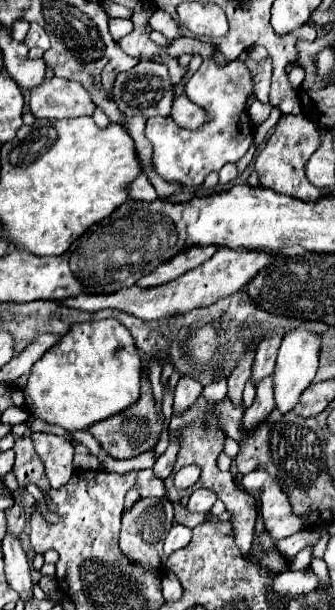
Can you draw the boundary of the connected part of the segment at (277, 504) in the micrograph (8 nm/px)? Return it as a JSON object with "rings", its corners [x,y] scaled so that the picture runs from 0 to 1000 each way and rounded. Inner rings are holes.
{"rings":[[[767,766],[761,772],[725,779],[719,795],[731,802],[773,802],[773,834],[803,874],[833,874],[833,884],[851,884],[904,867],[922,867],[916,854],[869,838],[863,815],[845,808],[833,789],[785,766]]]}

